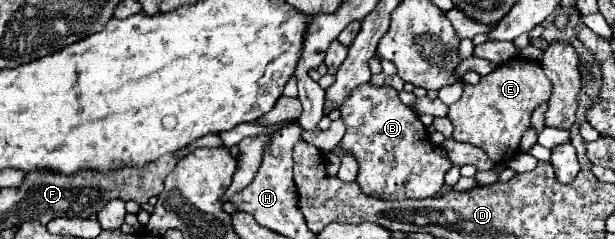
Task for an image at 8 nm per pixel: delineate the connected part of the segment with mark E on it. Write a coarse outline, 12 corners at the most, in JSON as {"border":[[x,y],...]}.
{"border":[[521,56],[465,84],[453,138],[495,164],[519,152],[553,84]]}

